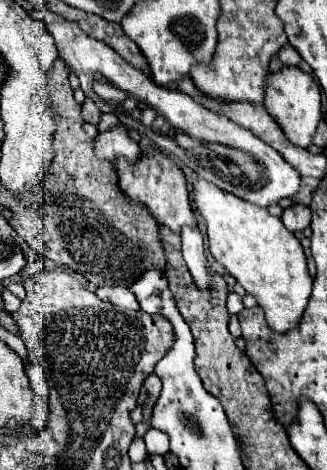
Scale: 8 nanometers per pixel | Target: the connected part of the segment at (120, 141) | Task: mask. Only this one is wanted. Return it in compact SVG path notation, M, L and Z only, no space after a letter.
M118 125L106 133L98 133L94 137L94 151L98 159L108 159L110 163L118 159L126 159L128 163L138 163L142 157L138 143L128 137L124 125Z

